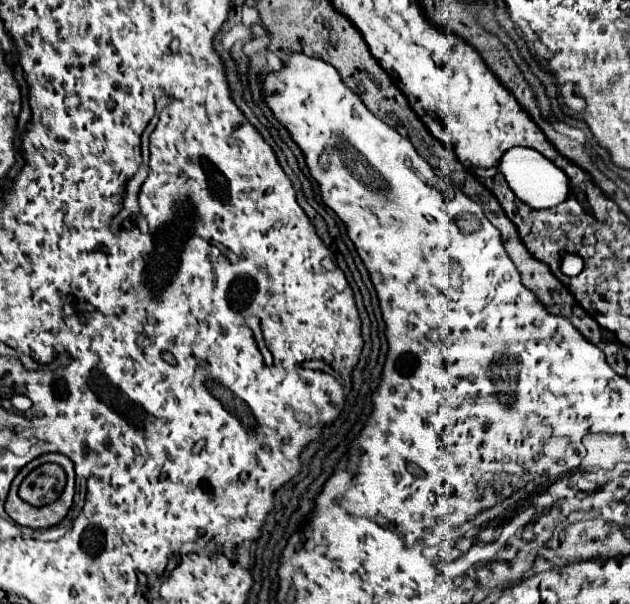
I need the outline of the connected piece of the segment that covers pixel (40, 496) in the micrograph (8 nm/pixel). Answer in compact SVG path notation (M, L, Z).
M41 465L33 469L19 487L19 497L34 506L57 501L65 487L65 471L59 465Z

